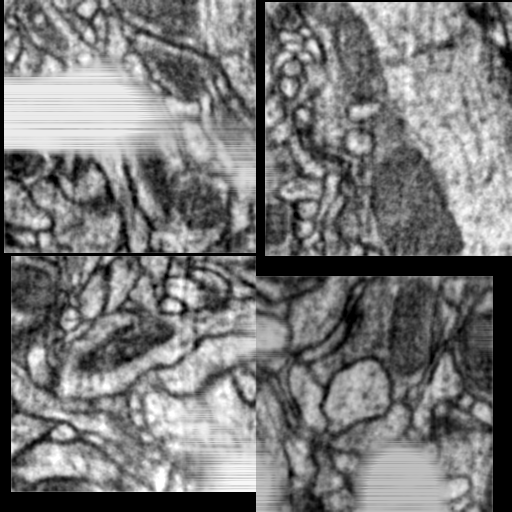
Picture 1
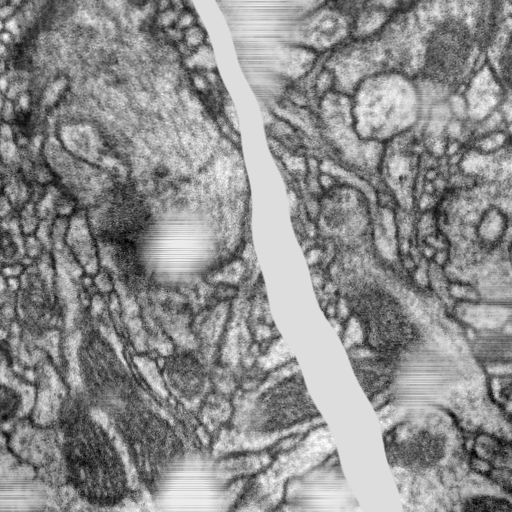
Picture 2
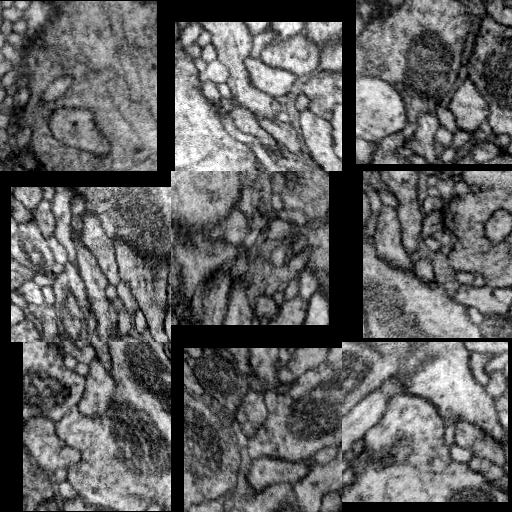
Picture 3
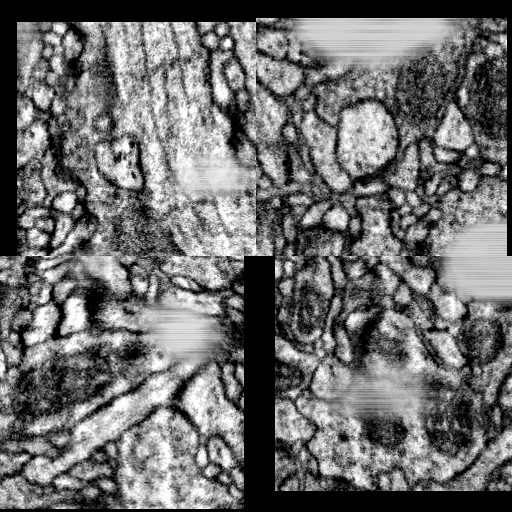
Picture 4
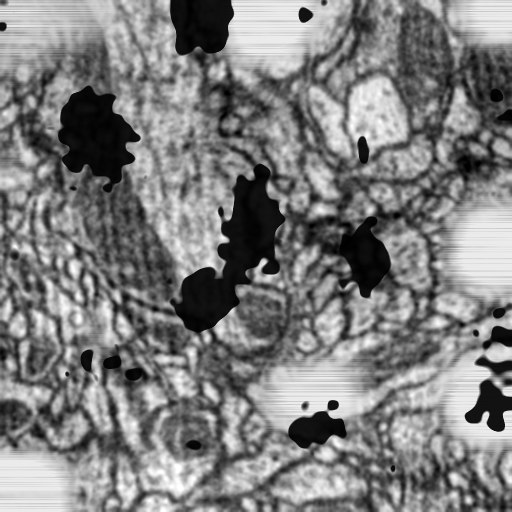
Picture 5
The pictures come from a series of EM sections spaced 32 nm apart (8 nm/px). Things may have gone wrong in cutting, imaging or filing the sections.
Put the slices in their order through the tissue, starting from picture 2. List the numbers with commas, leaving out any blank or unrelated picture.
2, 3, 4, 5, 1

